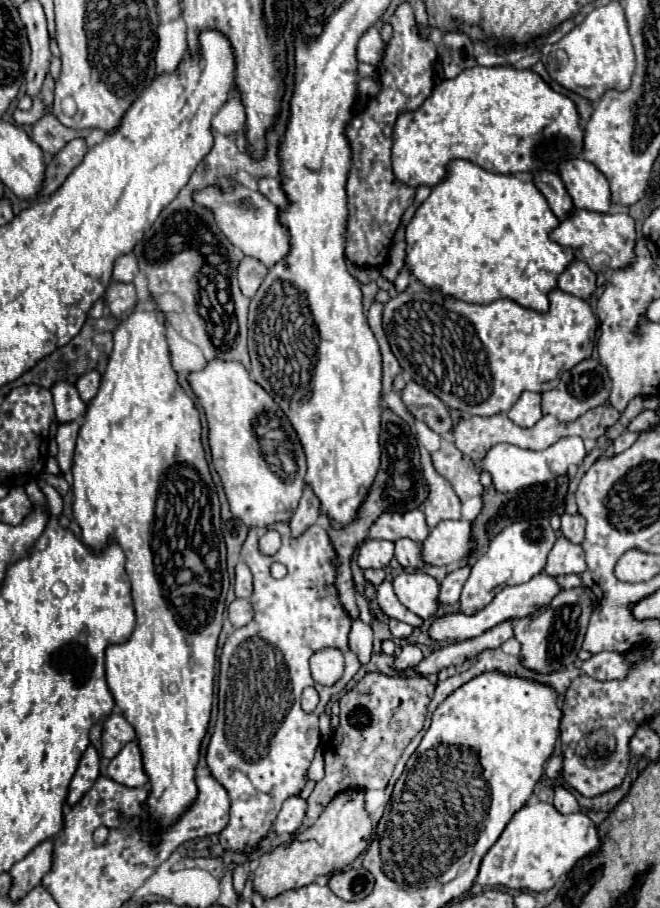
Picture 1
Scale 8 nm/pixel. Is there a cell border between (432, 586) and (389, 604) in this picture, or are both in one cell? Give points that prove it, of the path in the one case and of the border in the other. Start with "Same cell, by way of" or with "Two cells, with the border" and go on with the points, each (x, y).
Two cells, with the border (392, 582), (398, 600), (408, 610), (411, 610), (424, 620)

